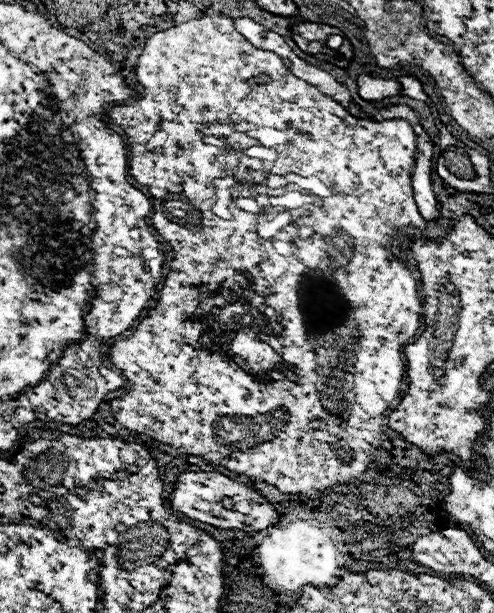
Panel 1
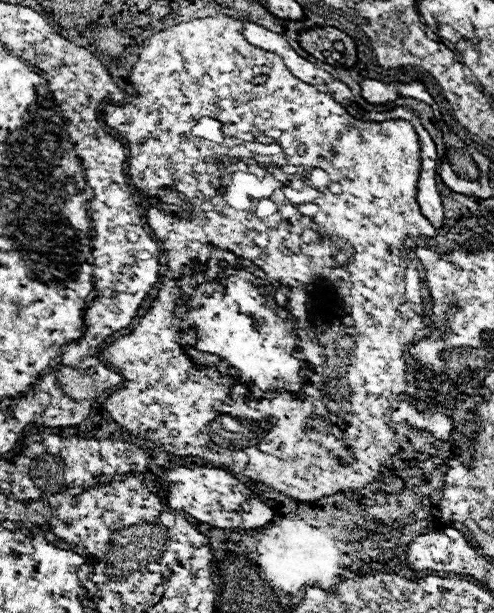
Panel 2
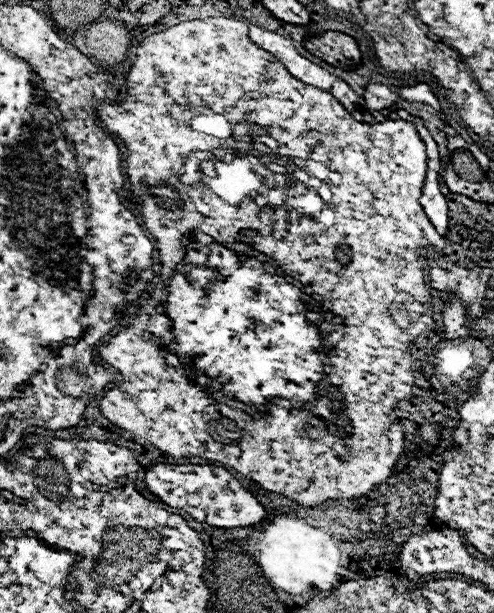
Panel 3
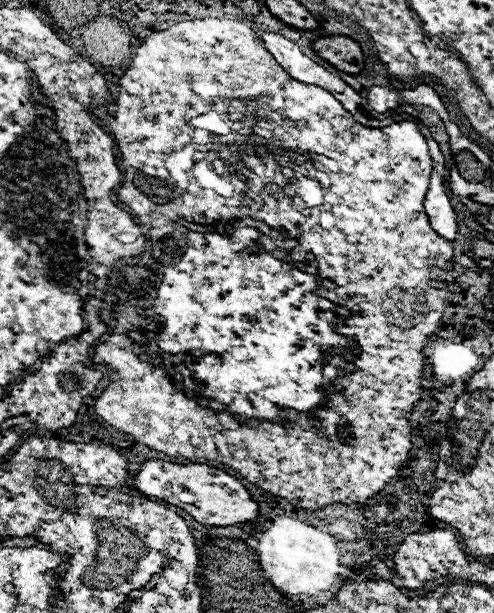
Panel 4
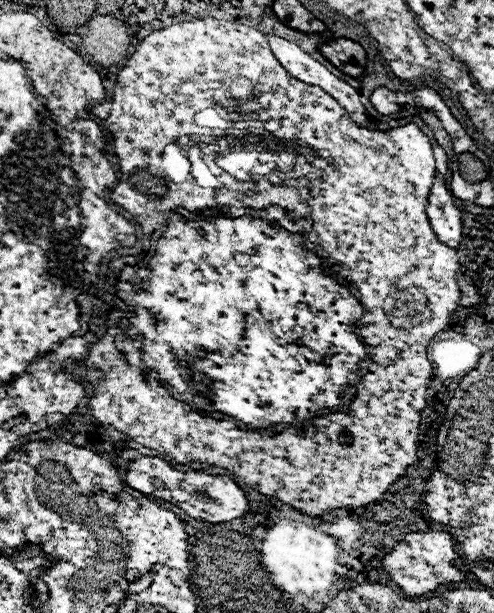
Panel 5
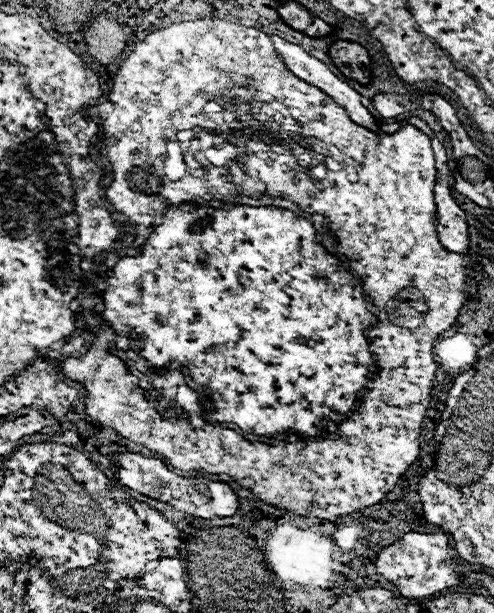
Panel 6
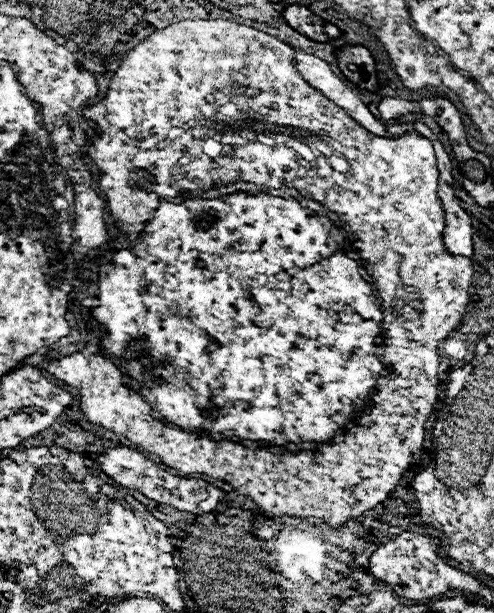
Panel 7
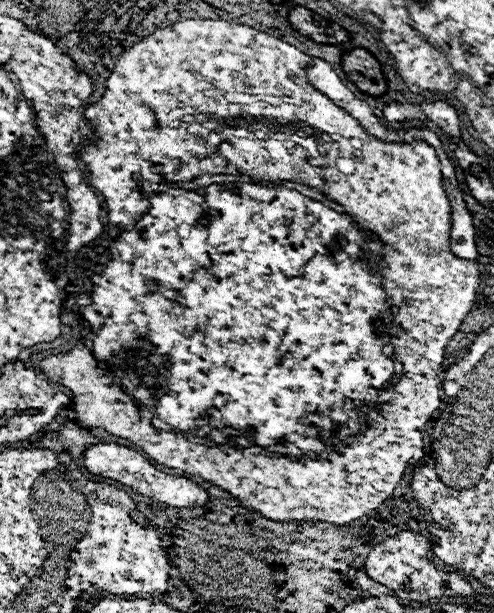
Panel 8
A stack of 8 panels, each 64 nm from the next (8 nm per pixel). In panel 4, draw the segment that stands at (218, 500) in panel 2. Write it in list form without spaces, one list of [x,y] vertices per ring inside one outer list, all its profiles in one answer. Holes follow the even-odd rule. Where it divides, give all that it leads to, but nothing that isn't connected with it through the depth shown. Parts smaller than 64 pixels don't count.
[[[148,460],[136,474],[136,488],[148,496],[160,498],[176,508],[186,510],[196,522],[210,526],[234,526],[256,520],[258,516],[258,504],[252,500],[250,492],[236,478],[206,464],[180,466],[162,460]],[[184,492],[188,492],[186,496],[190,498],[186,502],[180,500],[180,494]]]

